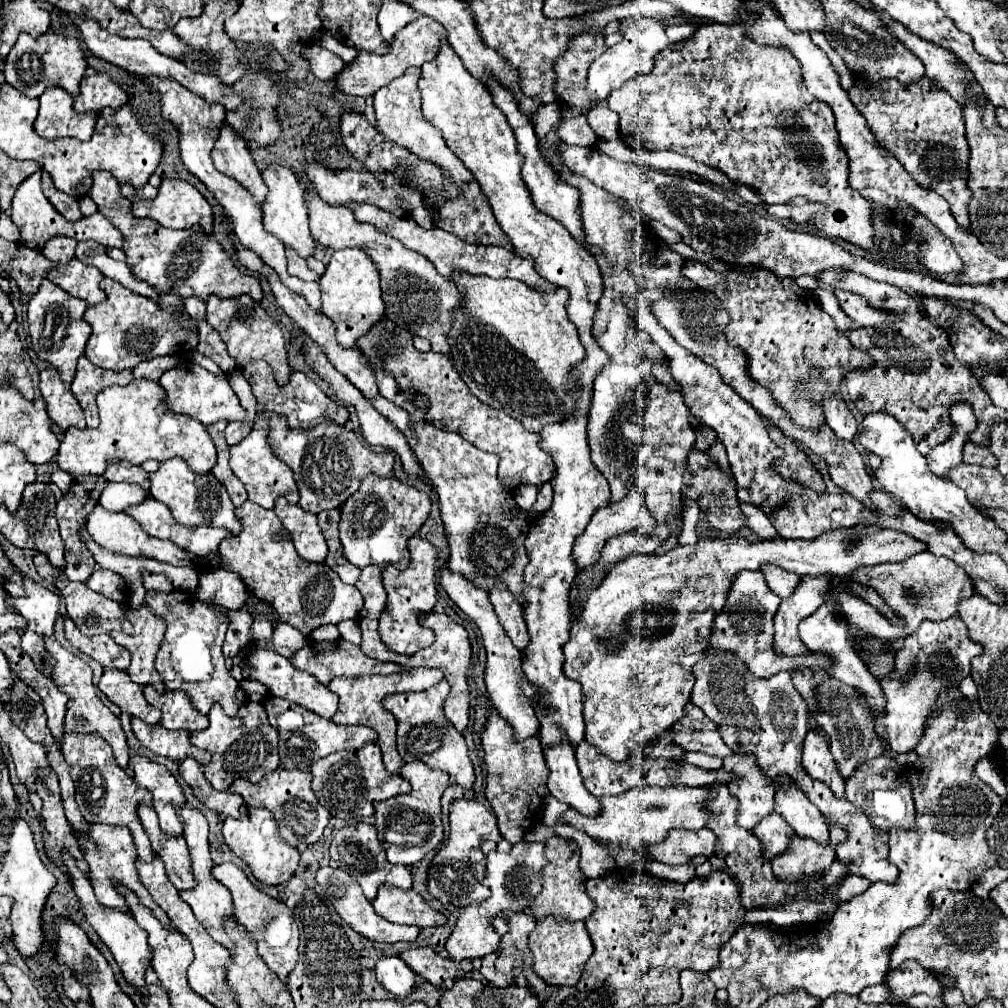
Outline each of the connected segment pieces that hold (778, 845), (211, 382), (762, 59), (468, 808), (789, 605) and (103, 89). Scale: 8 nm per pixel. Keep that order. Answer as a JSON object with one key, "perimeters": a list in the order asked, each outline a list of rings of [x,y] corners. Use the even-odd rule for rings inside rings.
{"perimeters":[[[[776,812],[768,814],[760,824],[756,824],[756,828],[752,828],[752,832],[764,844],[764,850],[766,850],[768,858],[774,858],[776,854],[784,852],[790,838],[794,836],[792,828],[788,828],[786,820]]],[[[194,362],[164,372],[164,376],[160,378],[158,384],[164,388],[166,406],[174,414],[192,416],[194,420],[198,420],[202,424],[212,424],[212,422],[218,422],[218,420],[234,422],[234,420],[246,418],[246,412],[240,406],[238,396],[230,388],[230,382],[226,378],[218,378],[218,376],[210,374],[208,370],[204,370],[202,366],[198,366]]],[[[718,24],[718,28],[698,28],[692,38],[666,46],[656,56],[650,74],[628,80],[628,84],[622,84],[620,90],[608,96],[608,108],[620,116],[620,140],[628,146],[640,140],[640,146],[646,150],[670,150],[718,168],[734,184],[754,188],[766,204],[786,204],[796,196],[822,204],[826,206],[824,216],[811,221],[818,230],[823,230],[823,235],[841,238],[868,250],[872,256],[880,256],[874,238],[872,204],[848,184],[848,156],[840,148],[828,104],[816,100],[804,88],[800,64],[788,50],[760,46],[740,26],[720,26],[724,24]],[[706,46],[708,50],[712,48],[712,58],[706,58]]],[[[456,800],[450,804],[450,836],[448,842],[436,852],[428,868],[428,892],[444,906],[452,904],[464,908],[468,904],[480,904],[490,896],[490,888],[482,884],[486,876],[486,856],[480,850],[485,841],[499,842],[502,839],[496,816],[478,800]]],[[[804,576],[800,588],[788,598],[782,600],[776,616],[774,616],[774,648],[784,656],[800,656],[808,648],[804,648],[798,636],[798,622],[810,616],[816,608],[826,604],[826,594],[830,592],[832,576]]],[[[92,72],[82,78],[82,94],[74,98],[74,110],[78,114],[84,112],[102,112],[104,108],[120,108],[128,102],[128,94],[110,80],[106,74]]]]}

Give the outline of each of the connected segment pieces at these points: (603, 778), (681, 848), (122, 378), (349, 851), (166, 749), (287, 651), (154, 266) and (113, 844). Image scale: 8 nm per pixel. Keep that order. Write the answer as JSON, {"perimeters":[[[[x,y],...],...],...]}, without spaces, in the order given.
{"perimeters":[[[[582,740],[576,746],[578,766],[584,778],[584,786],[596,796],[618,796],[626,790],[638,788],[646,782],[646,772],[642,770],[642,762],[632,758],[622,760],[620,764],[608,760],[598,748],[592,748],[588,740]]],[[[674,828],[672,832],[668,832],[664,842],[648,844],[644,846],[644,852],[648,852],[652,860],[678,866],[678,864],[690,864],[696,856],[710,858],[714,854],[714,844],[716,836],[708,828],[700,830]]],[[[86,356],[80,358],[78,370],[76,370],[76,376],[74,376],[74,382],[70,386],[70,392],[74,394],[74,398],[82,406],[88,428],[96,428],[98,426],[96,394],[102,388],[108,388],[108,386],[124,386],[124,384],[130,384],[132,380],[134,380],[132,378],[132,370],[112,372],[112,370],[104,370],[104,368],[94,366]]],[[[358,822],[354,826],[346,826],[346,828],[338,830],[334,834],[332,844],[330,844],[330,858],[336,862],[338,868],[344,868],[350,876],[354,876],[358,880],[358,884],[362,886],[364,896],[368,900],[374,900],[378,888],[384,886],[384,884],[396,886],[400,890],[410,890],[412,888],[412,874],[410,874],[410,870],[406,866],[390,864],[386,860],[384,848],[382,848],[380,840],[376,838],[376,828],[372,824]]],[[[132,718],[132,732],[142,746],[146,746],[154,754],[170,758],[174,762],[182,762],[184,758],[194,758],[198,764],[206,766],[210,760],[210,754],[206,750],[194,748],[190,744],[188,732],[166,730],[162,724],[150,726],[150,724],[142,722],[140,718]]],[[[278,622],[274,626],[274,634],[268,642],[260,644],[260,648],[272,648],[274,652],[280,652],[280,656],[294,656],[294,652],[298,652],[302,646],[306,644],[306,638],[296,632],[296,628],[284,624],[284,622]]],[[[92,172],[92,178],[94,184],[90,198],[96,202],[98,212],[106,216],[116,228],[120,228],[120,234],[124,236],[122,250],[126,254],[126,264],[136,280],[142,280],[158,290],[160,308],[166,312],[176,312],[176,308],[180,310],[184,306],[188,296],[200,296],[200,300],[206,300],[210,294],[218,298],[236,298],[248,294],[256,302],[262,300],[258,278],[242,274],[232,264],[222,246],[212,240],[212,236],[200,232],[198,226],[188,230],[170,230],[148,218],[138,220],[132,216],[132,204],[120,194],[120,184],[110,172]]],[[[92,824],[88,834],[78,834],[76,832],[76,838],[78,838],[80,848],[82,848],[84,856],[86,856],[86,862],[90,866],[90,882],[94,886],[94,892],[96,892],[100,904],[112,906],[112,908],[122,910],[122,912],[130,912],[128,906],[126,906],[124,896],[120,896],[120,892],[116,892],[116,884],[124,884],[128,890],[136,892],[140,904],[144,904],[146,908],[150,908],[152,912],[156,912],[156,916],[160,916],[160,920],[164,920],[164,924],[168,924],[168,928],[172,928],[172,932],[178,932],[176,926],[170,924],[168,916],[160,908],[156,908],[156,904],[152,902],[150,894],[146,892],[146,888],[142,886],[142,882],[138,878],[138,870],[136,870],[136,858],[138,858],[138,854],[136,854],[136,846],[132,842],[132,836],[128,834],[128,828]]]]}

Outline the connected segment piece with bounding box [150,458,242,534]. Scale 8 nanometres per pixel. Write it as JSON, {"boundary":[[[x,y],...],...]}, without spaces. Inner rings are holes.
{"boundary":[[[174,458],[174,460],[162,462],[160,470],[150,474],[150,494],[156,500],[164,502],[170,508],[174,520],[180,522],[182,526],[188,526],[188,528],[220,526],[232,534],[240,534],[242,530],[242,522],[236,518],[232,500],[226,494],[224,486],[212,474],[206,474],[206,476],[194,474],[184,460]]]}

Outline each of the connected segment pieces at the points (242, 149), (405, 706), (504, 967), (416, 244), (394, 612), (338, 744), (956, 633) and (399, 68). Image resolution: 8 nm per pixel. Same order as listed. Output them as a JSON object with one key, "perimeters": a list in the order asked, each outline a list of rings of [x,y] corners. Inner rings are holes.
{"perimeters":[[[[222,124],[220,136],[216,138],[216,144],[212,148],[212,160],[216,170],[240,182],[262,206],[262,202],[266,200],[268,188],[262,180],[258,166],[252,160],[252,154],[246,142],[232,130],[232,126]]],[[[440,680],[440,684],[420,690],[420,692],[402,692],[392,694],[382,700],[384,710],[388,710],[392,716],[396,716],[398,722],[398,754],[404,762],[420,760],[428,764],[430,768],[446,770],[454,784],[462,788],[472,788],[474,784],[474,768],[468,758],[468,748],[464,742],[464,736],[448,722],[448,718],[442,712],[444,698],[448,696],[450,686],[446,680]]],[[[524,910],[524,912],[504,912],[500,916],[494,918],[492,926],[496,928],[496,932],[500,934],[500,948],[494,952],[494,954],[488,954],[482,958],[482,966],[480,966],[480,974],[496,988],[504,988],[504,986],[510,986],[514,984],[512,980],[512,970],[514,968],[520,968],[524,970],[524,974],[528,976],[528,982],[530,982],[530,988],[534,994],[540,994],[544,992],[546,988],[546,982],[540,980],[540,976],[536,976],[536,972],[532,972],[532,954],[530,954],[530,948],[528,948],[528,934],[534,930],[536,926],[536,918],[532,916],[530,910]]],[[[346,204],[346,208],[352,208],[356,220],[360,220],[362,224],[364,222],[372,224],[380,232],[390,234],[392,238],[402,242],[408,250],[422,252],[422,256],[426,256],[436,266],[436,270],[446,278],[450,278],[454,270],[464,270],[464,272],[470,272],[470,274],[484,274],[484,276],[490,276],[490,278],[516,278],[516,280],[520,280],[520,282],[524,282],[524,284],[528,284],[530,288],[536,288],[536,290],[554,290],[556,288],[536,272],[532,260],[520,258],[520,256],[508,252],[506,248],[466,242],[466,240],[462,240],[462,238],[458,238],[450,232],[444,232],[440,228],[426,230],[426,228],[418,226],[412,218],[392,216],[390,212],[384,212],[376,206],[372,206],[372,204]]],[[[412,536],[408,540],[408,550],[410,550],[410,566],[402,572],[392,566],[388,566],[382,576],[384,576],[384,588],[388,592],[388,602],[386,608],[380,616],[380,638],[388,646],[388,650],[396,654],[406,654],[412,656],[422,648],[428,648],[434,642],[434,632],[430,628],[420,626],[418,616],[422,612],[432,612],[436,604],[436,592],[434,592],[434,564],[436,564],[436,548],[418,536]]],[[[266,696],[264,708],[268,712],[268,722],[280,732],[280,762],[286,770],[310,770],[312,762],[338,752],[338,750],[358,750],[366,742],[376,742],[376,732],[366,726],[336,726],[330,720],[316,716],[314,712],[296,706],[284,698]]],[[[958,614],[950,616],[950,620],[944,622],[924,622],[912,636],[904,638],[902,648],[896,652],[894,658],[894,670],[888,678],[880,680],[886,708],[884,716],[876,720],[876,734],[886,742],[886,756],[894,758],[896,754],[910,752],[916,748],[922,728],[924,728],[924,716],[932,712],[936,706],[936,700],[940,692],[948,690],[950,684],[954,688],[960,686],[960,682],[970,676],[970,660],[974,656],[980,656],[982,648],[980,644],[972,642],[968,636],[968,630],[964,628],[964,622]],[[912,670],[912,678],[906,678]]],[[[420,16],[416,22],[408,24],[406,28],[402,28],[396,38],[392,40],[392,52],[386,56],[374,54],[374,52],[358,52],[356,60],[348,64],[348,68],[344,68],[344,72],[340,72],[340,76],[336,76],[334,84],[340,92],[350,94],[350,96],[374,96],[374,92],[378,88],[382,88],[384,84],[390,84],[394,78],[402,76],[410,66],[422,66],[424,62],[430,62],[436,58],[440,40],[446,38],[446,30],[436,24],[432,18],[428,16]]]]}

